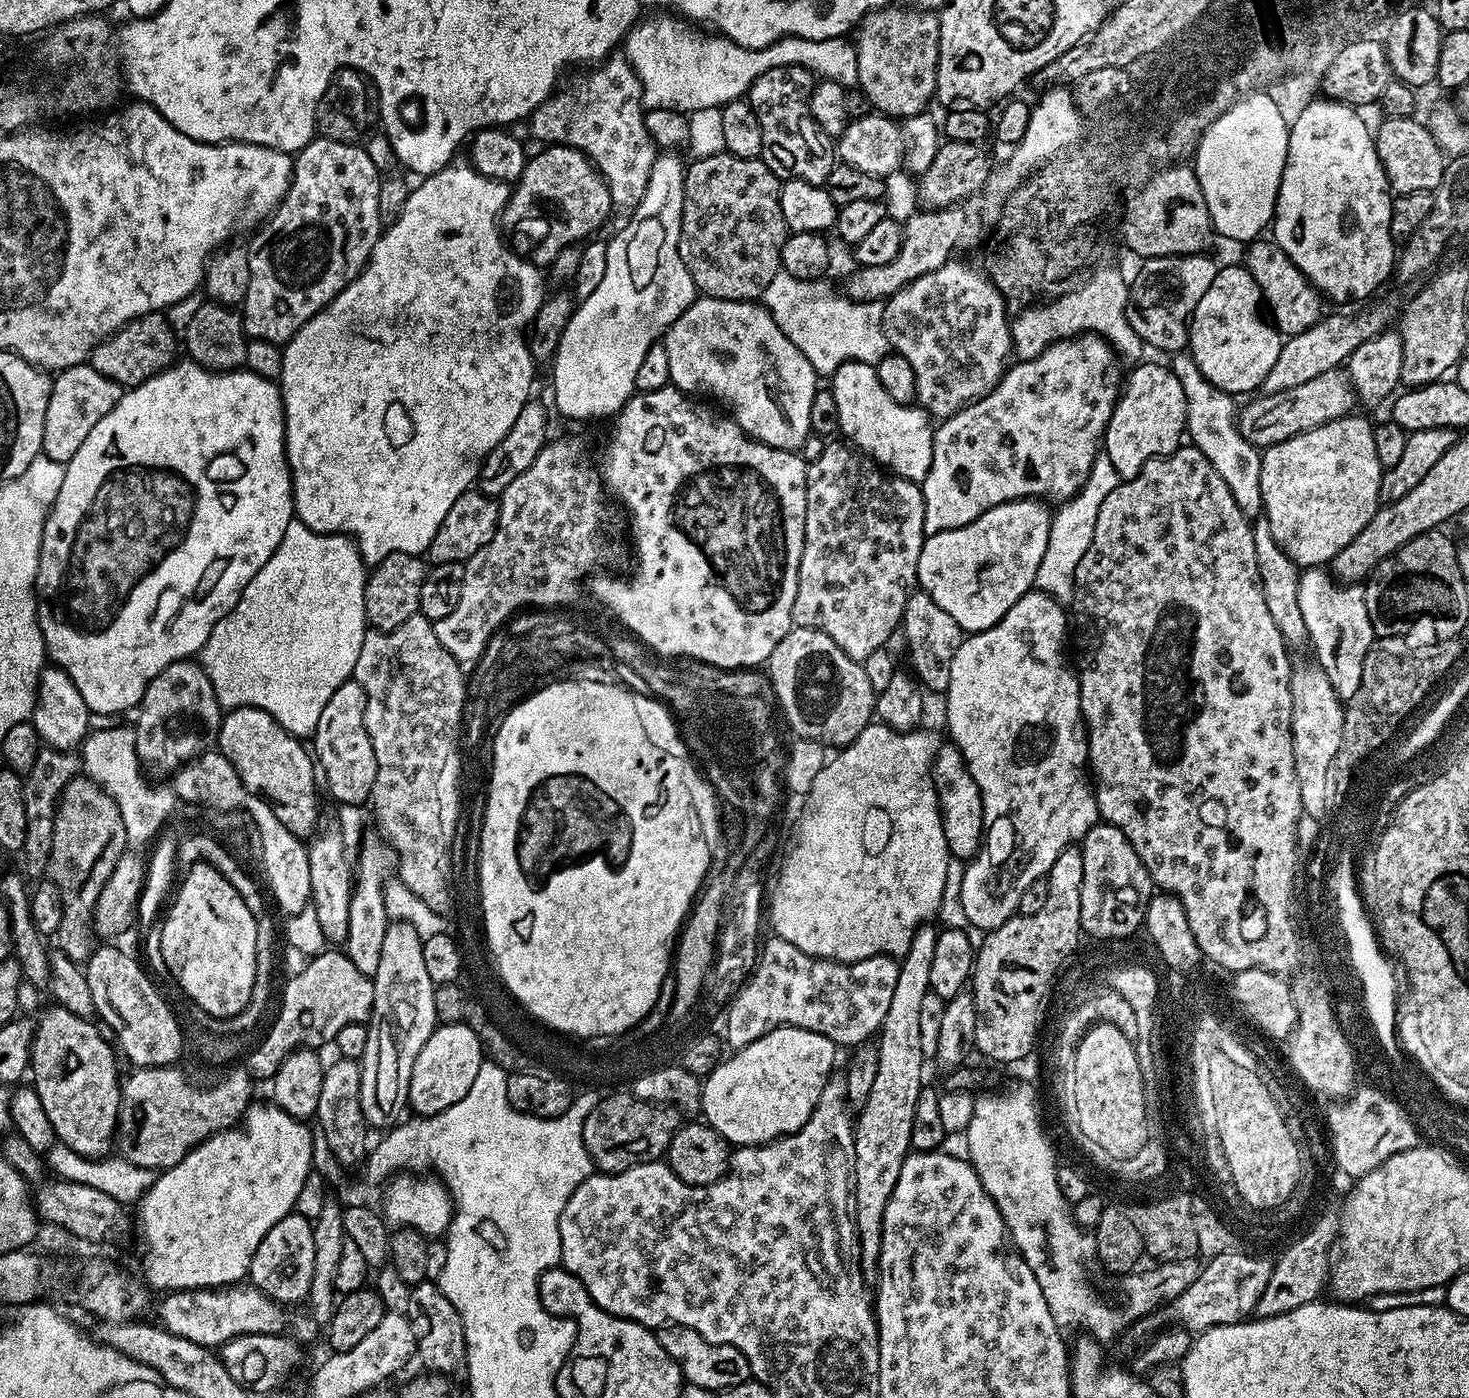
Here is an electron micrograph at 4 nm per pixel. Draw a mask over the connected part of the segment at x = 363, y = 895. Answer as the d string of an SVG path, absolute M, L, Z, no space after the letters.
M379 834L365 835L358 863L354 868L354 883L350 898L350 927L346 929L347 938L342 945L345 956L362 970L362 974L375 977L378 962L382 962L382 942L386 938L390 919L383 904L386 877L396 867L396 852L387 840Z

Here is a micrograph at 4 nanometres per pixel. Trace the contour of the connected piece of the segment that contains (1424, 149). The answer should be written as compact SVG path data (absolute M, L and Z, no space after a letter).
M1389 116L1381 119L1380 129L1375 129L1376 147L1380 149L1380 159L1388 175L1388 185L1396 194L1414 194L1414 190L1434 193L1442 182L1446 163L1446 153L1440 149L1432 137L1427 123L1410 116Z

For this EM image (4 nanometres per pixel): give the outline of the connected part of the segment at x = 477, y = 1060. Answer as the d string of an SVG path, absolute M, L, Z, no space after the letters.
M465 1022L458 1024L440 1024L432 1031L418 1058L414 1058L414 1070L410 1070L410 1108L416 1116L433 1116L454 1102L462 1102L478 1078L478 1066L485 1063L486 1052L480 1042L480 1036Z

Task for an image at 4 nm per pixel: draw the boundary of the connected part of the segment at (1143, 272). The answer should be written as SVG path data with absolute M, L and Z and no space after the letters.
M1208 254L1195 256L1153 256L1145 259L1144 264L1136 272L1136 277L1131 277L1128 290L1128 321L1138 334L1138 338L1145 345L1157 348L1160 352L1175 354L1188 348L1188 329L1192 323L1192 315L1202 299L1202 294L1210 290L1210 282L1214 282L1218 271L1218 264L1208 257Z

